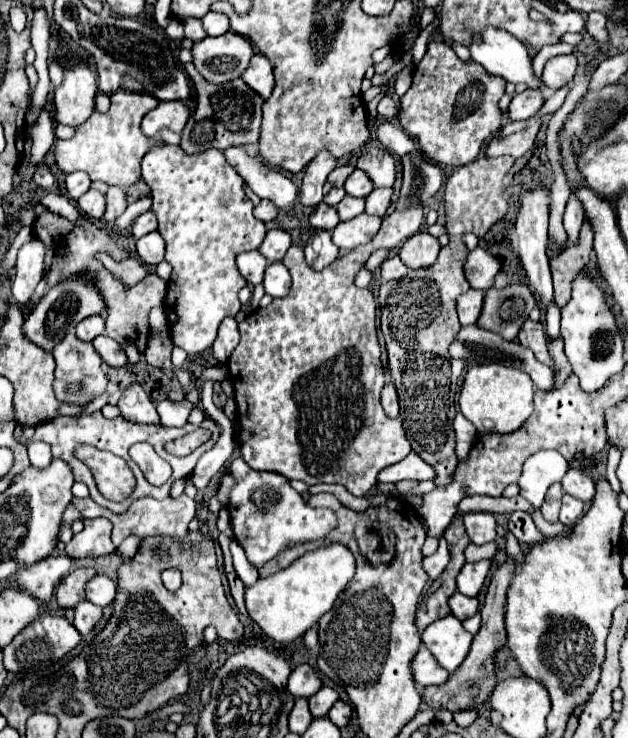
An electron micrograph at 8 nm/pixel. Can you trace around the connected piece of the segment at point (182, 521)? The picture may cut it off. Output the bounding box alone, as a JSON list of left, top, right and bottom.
[72,495,196,547]

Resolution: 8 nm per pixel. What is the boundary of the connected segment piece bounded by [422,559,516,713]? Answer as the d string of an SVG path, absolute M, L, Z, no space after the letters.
M506 559L500 565L500 569L496 569L496 573L492 575L484 607L480 609L482 627L474 635L470 653L464 659L464 663L458 667L458 671L454 671L444 685L424 687L422 701L426 705L430 705L432 709L444 709L446 707L452 713L454 711L464 711L464 709L478 709L480 711L486 705L486 701L490 699L490 695L492 695L492 691L494 691L494 687L498 683L498 671L496 671L494 655L496 655L496 651L506 647L506 623L504 623L504 613L506 611L504 611L504 605L506 605L506 591L508 591L510 583L512 583L512 577L514 577L514 569L516 569L514 559Z

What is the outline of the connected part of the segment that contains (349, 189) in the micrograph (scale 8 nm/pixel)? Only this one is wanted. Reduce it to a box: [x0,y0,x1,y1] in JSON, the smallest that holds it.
[344,169,374,197]

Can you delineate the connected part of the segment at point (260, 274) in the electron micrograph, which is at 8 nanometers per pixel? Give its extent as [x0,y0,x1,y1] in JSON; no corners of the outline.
[236,251,268,285]

